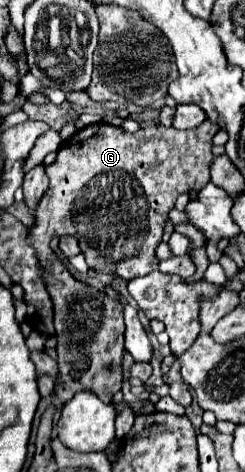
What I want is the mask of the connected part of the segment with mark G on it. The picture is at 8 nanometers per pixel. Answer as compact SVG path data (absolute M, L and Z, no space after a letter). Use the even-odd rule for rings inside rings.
M97 123L77 131L63 143L55 163L45 169L49 189L37 207L37 229L45 229L45 237L49 237L49 233L75 235L87 265L95 271L103 271L125 281L155 271L159 265L155 247L161 243L163 225L175 199L181 193L203 189L209 183L209 167L215 159L211 153L211 141L219 129L221 127L217 123L201 123L199 127L185 131L151 125L141 127L137 133L125 133L121 127ZM139 185L145 193L147 205L139 205Z

